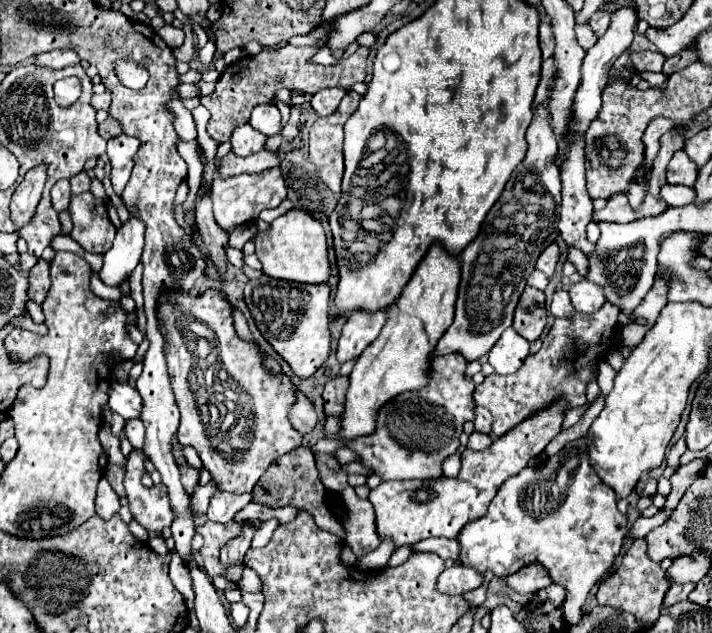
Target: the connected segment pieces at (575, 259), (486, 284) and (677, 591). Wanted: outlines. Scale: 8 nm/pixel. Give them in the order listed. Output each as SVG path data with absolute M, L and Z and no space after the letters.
M569 248L567 258L569 258L569 262L573 262L573 264L575 264L575 268L577 268L577 272L579 272L581 276L585 276L585 274L587 274L589 260L587 260L587 256L585 256L579 248Z
M539 106L535 110L535 118L527 130L527 144L529 144L529 150L525 160L511 174L511 180L507 182L501 198L489 210L479 236L459 256L461 284L459 284L459 294L455 302L455 320L437 342L433 356L461 354L465 356L467 362L483 358L499 340L501 332L513 324L513 310L517 306L519 296L523 294L523 288L527 286L529 274L535 270L535 262L539 254L559 236L557 220L559 220L559 204L561 204L561 176L559 176L559 168L555 166L557 140L551 130L549 112L545 110L545 106Z
M673 584L665 594L665 606L675 604L679 600L687 600L687 594L695 588L695 584Z

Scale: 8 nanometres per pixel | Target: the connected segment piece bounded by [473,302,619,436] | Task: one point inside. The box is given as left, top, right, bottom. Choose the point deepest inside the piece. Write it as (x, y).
(567, 362)

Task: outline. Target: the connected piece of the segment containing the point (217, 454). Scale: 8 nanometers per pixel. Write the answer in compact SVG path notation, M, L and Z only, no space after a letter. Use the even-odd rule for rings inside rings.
M209 288L205 290L205 298L191 298L187 292L179 292L179 296L163 296L163 300L159 300L159 328L163 328L163 336L167 336L167 372L169 372L169 378L171 378L171 388L173 388L173 394L175 394L175 400L177 400L177 406L181 410L181 426L179 426L179 432L177 432L177 438L183 446L193 446L201 460L203 460L203 466L211 472L211 478L215 480L217 488L219 490L225 490L225 492L233 492L233 494L245 494L245 492L251 492L253 486L257 484L257 480L261 478L261 474L283 454L291 452L293 448L301 446L301 434L295 432L295 428L291 426L289 422L289 408L291 408L291 402L295 402L295 384L287 378L287 376L279 376L279 374L273 374L265 364L263 364L263 358L257 350L257 346L253 342L247 342L243 338L237 336L235 332L235 326L233 326L233 312L231 312L231 304L229 304L229 298L223 290L219 288Z

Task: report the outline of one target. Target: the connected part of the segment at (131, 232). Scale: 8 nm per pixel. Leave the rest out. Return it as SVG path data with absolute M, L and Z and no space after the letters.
M137 216L125 222L113 240L113 246L103 254L103 266L99 278L107 286L119 286L129 278L141 260L145 240L145 226Z

